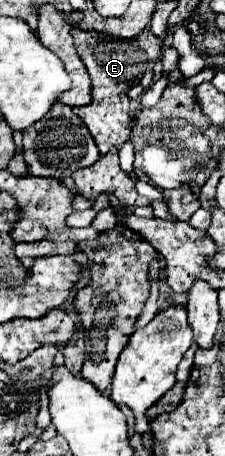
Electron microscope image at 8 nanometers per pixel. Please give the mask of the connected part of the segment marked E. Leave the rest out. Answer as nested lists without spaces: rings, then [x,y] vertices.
[[[73,28],[73,40],[77,54],[81,56],[83,64],[87,66],[87,72],[93,80],[93,102],[89,106],[77,106],[73,112],[85,122],[85,126],[91,130],[95,144],[101,154],[107,154],[113,146],[121,148],[131,134],[131,114],[129,114],[129,98],[127,90],[141,82],[147,68],[155,68],[161,56],[163,42],[149,32],[143,32],[143,36],[137,36],[135,40],[113,40],[107,36],[101,36],[91,30]]]

